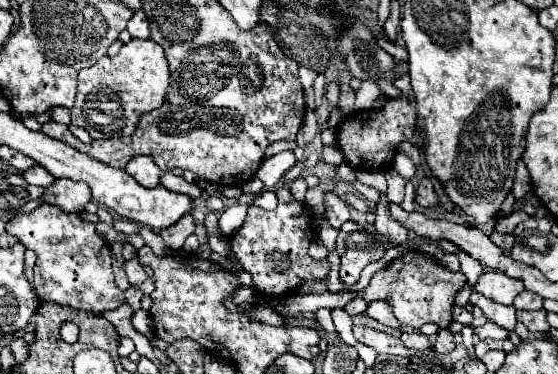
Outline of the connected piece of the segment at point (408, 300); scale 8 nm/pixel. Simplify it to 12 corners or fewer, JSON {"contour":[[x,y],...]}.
{"contour":[[404,251],[362,291],[406,327],[452,323],[466,285],[424,253]]}

